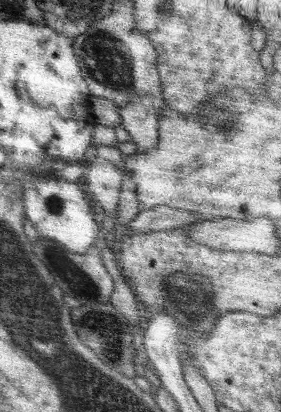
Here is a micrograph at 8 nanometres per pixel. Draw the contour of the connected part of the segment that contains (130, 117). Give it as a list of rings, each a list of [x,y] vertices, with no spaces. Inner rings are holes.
[[[138,97],[120,107],[122,127],[128,131],[130,140],[136,144],[136,152],[143,153],[159,141],[159,116],[152,97]]]

